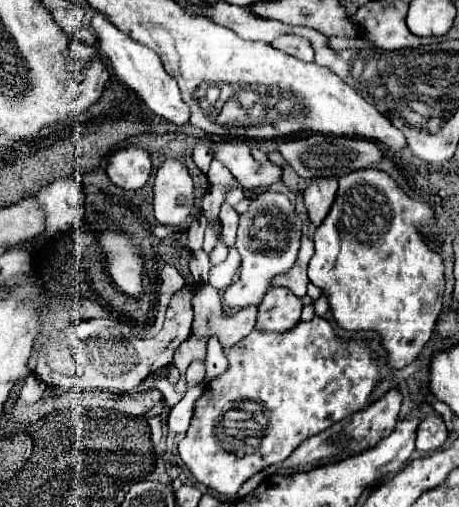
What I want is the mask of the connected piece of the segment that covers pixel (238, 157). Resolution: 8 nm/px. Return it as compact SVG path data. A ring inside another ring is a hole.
M224 141L224 143L212 145L212 157L228 167L228 171L238 179L242 189L272 185L280 179L280 173L282 173L282 169L274 163L260 167L252 157L250 147L242 141L236 141L236 143Z

